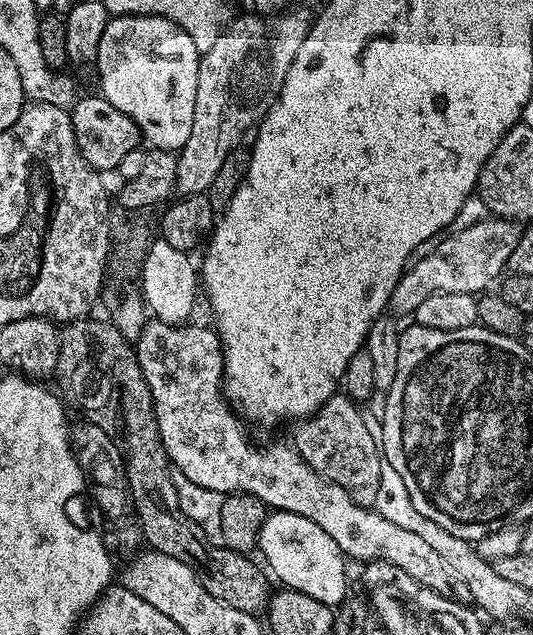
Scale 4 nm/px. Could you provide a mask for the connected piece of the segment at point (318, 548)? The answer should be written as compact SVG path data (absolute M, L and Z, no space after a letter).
M268 512L259 532L257 549L263 552L266 568L274 580L276 577L280 581L280 586L301 591L332 607L339 606L348 596L348 562L337 543L333 543L333 539L329 539L313 519L305 519L305 515L296 513Z

